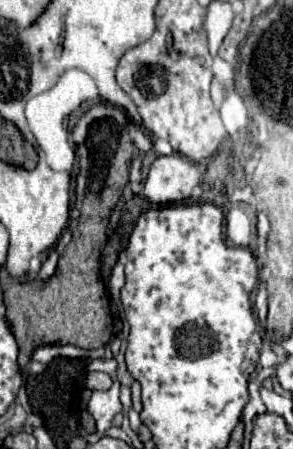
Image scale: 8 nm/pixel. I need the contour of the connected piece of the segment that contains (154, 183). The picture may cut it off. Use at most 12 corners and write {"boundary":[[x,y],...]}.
{"boundary":[[181,154],[159,156],[143,194],[165,206],[191,198],[197,166]]}

